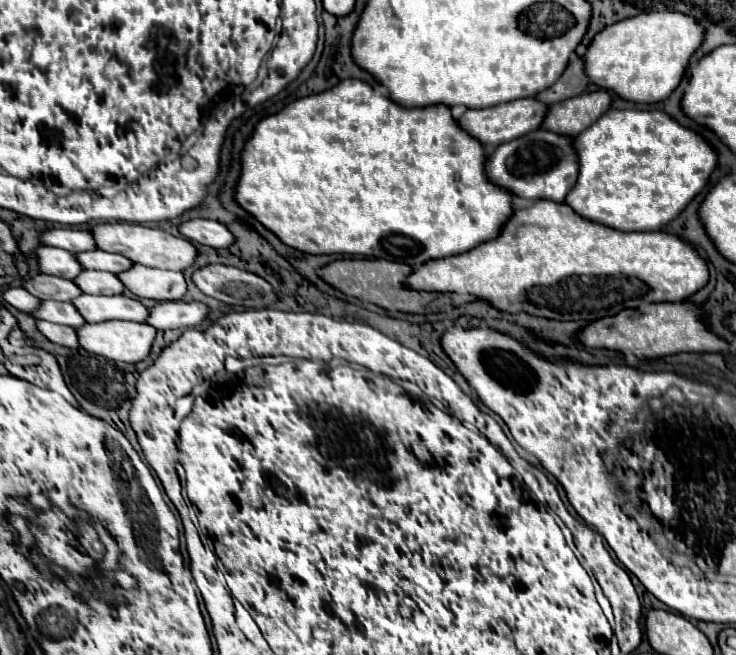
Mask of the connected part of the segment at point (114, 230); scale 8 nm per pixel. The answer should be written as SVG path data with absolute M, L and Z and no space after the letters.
M100 224L92 230L94 238L98 238L98 248L106 252L118 252L126 258L130 258L134 264L150 266L150 268L166 268L166 270L178 270L176 266L192 266L196 262L198 250L196 246L182 238L182 236L172 236L160 228L146 228L140 224Z

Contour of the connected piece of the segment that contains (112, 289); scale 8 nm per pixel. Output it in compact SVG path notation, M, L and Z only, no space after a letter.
M84 270L76 280L74 280L84 294L122 294L126 286L120 282L116 274L110 272L96 272L96 270Z

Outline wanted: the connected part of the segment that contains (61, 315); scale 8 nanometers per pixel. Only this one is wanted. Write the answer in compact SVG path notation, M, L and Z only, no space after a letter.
M44 300L42 306L34 312L36 322L38 320L48 320L48 322L56 322L56 324L66 324L72 328L80 328L86 324L86 320L82 318L82 314L78 312L76 306L72 306L72 302L54 302L54 300Z

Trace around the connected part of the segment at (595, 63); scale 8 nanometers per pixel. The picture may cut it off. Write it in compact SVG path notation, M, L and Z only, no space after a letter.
M676 10L638 14L608 26L594 38L584 52L586 72L600 88L612 90L632 102L654 104L668 98L680 84L692 54L704 42L704 34L704 26L690 14Z

